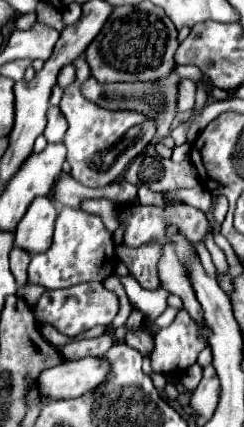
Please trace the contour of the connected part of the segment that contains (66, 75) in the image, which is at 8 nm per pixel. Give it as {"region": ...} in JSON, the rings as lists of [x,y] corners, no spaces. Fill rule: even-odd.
{"region":[[[67,65],[67,67],[61,69],[57,83],[59,83],[61,87],[67,87],[67,85],[71,85],[71,83],[75,81],[75,77],[77,77],[77,67],[75,67],[75,65]]]}

